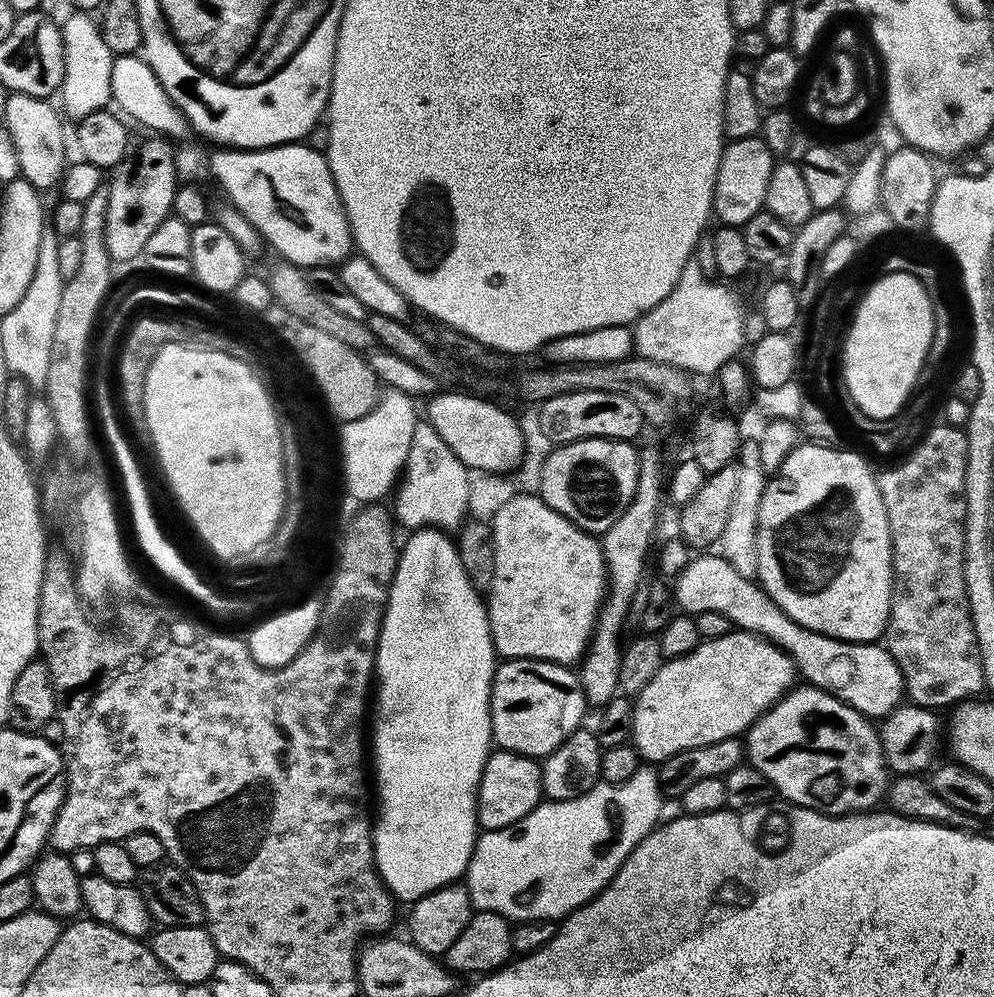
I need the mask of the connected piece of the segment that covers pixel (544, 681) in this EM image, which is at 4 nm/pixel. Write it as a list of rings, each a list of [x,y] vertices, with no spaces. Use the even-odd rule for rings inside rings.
[[[505,659],[503,662],[497,663],[496,673],[492,675],[492,697],[490,698],[490,714],[492,715],[492,739],[505,752],[517,752],[523,756],[533,758],[543,758],[549,756],[558,746],[562,746],[562,742],[566,742],[566,738],[570,738],[570,734],[578,731],[584,721],[584,708],[586,709],[586,701],[584,691],[580,685],[580,677],[571,667],[563,664],[553,664],[551,660],[510,660]]]

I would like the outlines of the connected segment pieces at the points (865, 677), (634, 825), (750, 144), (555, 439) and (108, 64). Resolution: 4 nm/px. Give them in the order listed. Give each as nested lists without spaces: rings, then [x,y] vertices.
[[[712,554],[697,555],[700,556],[697,560],[696,557],[689,559],[686,570],[682,570],[682,574],[675,577],[674,600],[679,607],[680,604],[684,607],[681,609],[685,613],[713,612],[714,614],[726,614],[726,618],[730,618],[732,625],[739,631],[755,632],[772,644],[778,645],[794,661],[799,675],[809,685],[828,692],[834,698],[849,704],[854,710],[860,711],[866,717],[883,718],[900,707],[906,696],[904,675],[902,670],[898,670],[898,662],[894,662],[894,658],[888,653],[887,647],[883,643],[855,644],[849,640],[830,638],[826,634],[815,632],[798,622],[794,622],[794,618],[790,618],[790,614],[786,614],[786,610],[782,610],[782,606],[778,606],[778,602],[774,602],[774,598],[770,598],[764,593],[763,588],[756,580],[742,578],[742,574],[738,574],[738,570],[734,570],[734,566],[730,566],[730,562],[726,562],[723,555],[708,555]]]
[[[642,766],[634,774],[634,778],[630,778],[630,782],[622,782],[621,784],[606,784],[601,782],[595,784],[586,794],[582,794],[573,800],[545,799],[530,814],[526,814],[526,818],[522,818],[510,826],[499,828],[493,832],[485,831],[477,839],[476,846],[472,850],[472,857],[468,863],[466,873],[466,887],[468,889],[468,895],[472,897],[473,905],[485,912],[497,912],[498,914],[507,916],[509,921],[512,922],[522,920],[559,921],[561,918],[570,915],[571,912],[575,912],[583,904],[590,903],[616,877],[618,870],[624,865],[629,854],[651,834],[653,828],[661,823],[660,800],[662,801],[662,793],[660,791],[660,778],[657,769],[652,766]]]
[[[759,135],[728,140],[725,143],[718,162],[712,199],[715,219],[720,219],[721,225],[743,226],[750,222],[750,218],[754,218],[754,214],[764,211],[766,186],[770,182],[773,163],[774,157],[770,146],[766,146],[766,142],[760,139]]]
[[[582,390],[574,394],[558,394],[558,398],[550,398],[539,405],[540,408],[540,432],[549,440],[549,445],[559,446],[578,442],[579,440],[589,440],[590,438],[606,438],[607,440],[635,441],[636,435],[640,432],[640,427],[646,424],[644,416],[638,410],[630,398],[622,394],[610,394],[606,390]]]
[[[84,10],[69,11],[69,16],[62,20],[60,33],[64,39],[64,96],[63,111],[69,112],[73,118],[86,114],[94,114],[107,109],[113,103],[110,90],[110,70],[114,63],[114,55],[110,47],[103,41],[101,27],[97,21],[91,20],[89,13]]]

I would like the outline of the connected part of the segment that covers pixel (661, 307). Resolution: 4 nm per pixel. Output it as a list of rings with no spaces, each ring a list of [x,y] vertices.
[[[695,258],[688,260],[686,266],[682,266],[682,274],[678,274],[678,282],[674,282],[674,290],[670,290],[670,294],[666,294],[666,298],[662,298],[662,302],[658,302],[658,306],[654,306],[645,316],[641,316],[639,320],[635,321],[632,328],[635,355],[642,360],[669,364],[680,369],[681,372],[689,374],[701,372],[702,375],[710,375],[710,377],[716,374],[724,363],[737,359],[741,355],[740,348],[745,347],[744,317],[746,308],[740,305],[739,294],[731,292],[728,289],[731,287],[727,283],[715,284],[716,282],[715,279],[705,274]]]

